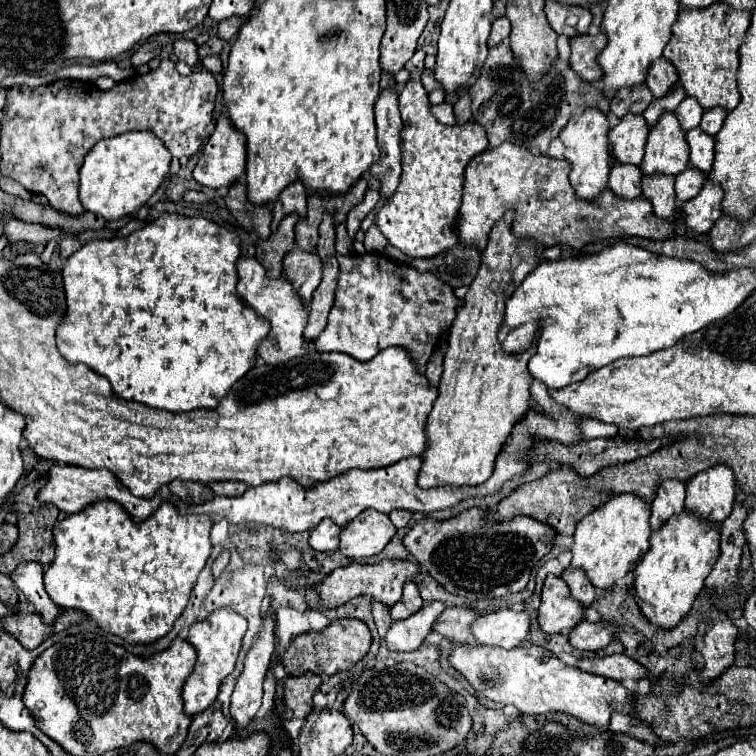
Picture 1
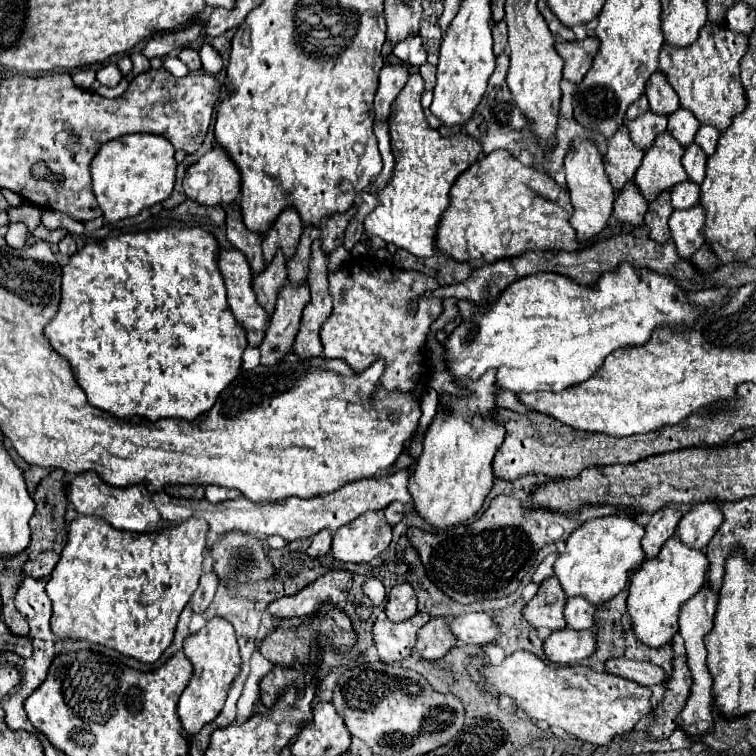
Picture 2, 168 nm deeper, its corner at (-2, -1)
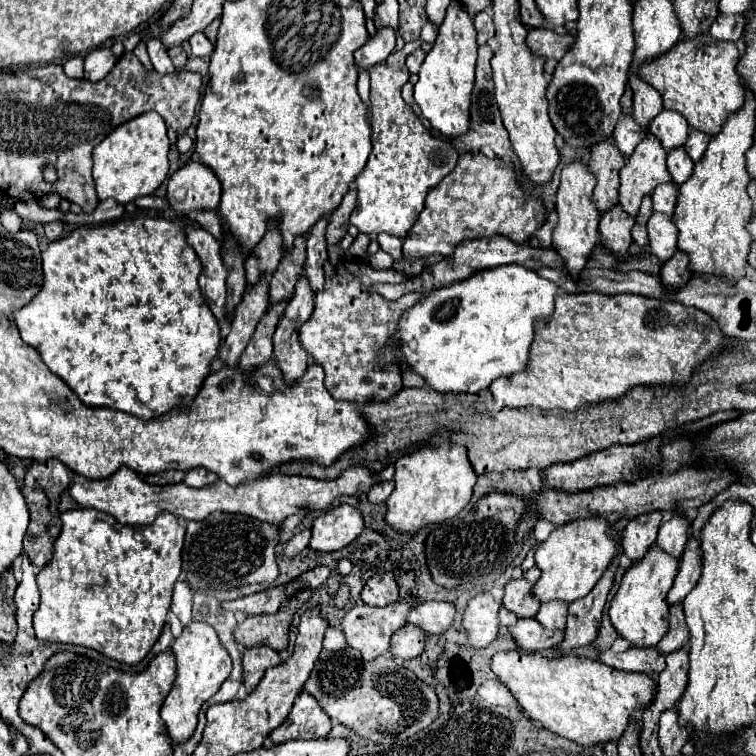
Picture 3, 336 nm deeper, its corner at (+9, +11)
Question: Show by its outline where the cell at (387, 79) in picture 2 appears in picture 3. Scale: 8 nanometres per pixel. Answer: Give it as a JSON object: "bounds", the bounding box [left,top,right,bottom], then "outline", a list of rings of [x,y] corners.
{"bounds":[354,28,396,70],"outline":[[[382,28],[374,36],[368,38],[368,44],[360,46],[354,52],[354,62],[356,66],[370,70],[374,64],[384,62],[392,52],[394,52],[394,38],[396,32],[392,28]]]}

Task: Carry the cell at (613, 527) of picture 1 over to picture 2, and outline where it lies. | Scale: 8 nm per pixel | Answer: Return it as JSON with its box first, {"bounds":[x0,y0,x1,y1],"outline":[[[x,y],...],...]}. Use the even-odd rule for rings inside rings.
{"bounds":[555,514,645,630],"outline":[[[611,514],[605,518],[587,520],[567,538],[565,552],[559,554],[555,562],[555,576],[559,578],[567,596],[573,596],[567,598],[567,606],[565,606],[565,620],[569,628],[575,630],[593,628],[595,606],[617,596],[627,584],[627,580],[633,576],[633,572],[645,562],[645,552],[641,546],[643,532],[645,528],[637,524],[635,518]],[[583,596],[595,606],[587,604]]]}

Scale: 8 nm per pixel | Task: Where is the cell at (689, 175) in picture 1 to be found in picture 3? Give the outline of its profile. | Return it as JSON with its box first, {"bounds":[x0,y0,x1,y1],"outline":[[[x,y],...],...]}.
{"bounds":[652,182,678,216],"outline":[[[674,182],[660,184],[652,192],[652,210],[666,214],[666,216],[672,216],[674,206],[676,206],[676,196],[678,196],[678,186]]]}

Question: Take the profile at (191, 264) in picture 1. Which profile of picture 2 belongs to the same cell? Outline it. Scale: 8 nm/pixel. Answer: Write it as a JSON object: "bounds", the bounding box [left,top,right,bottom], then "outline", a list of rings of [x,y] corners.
{"bounds":[45,228,247,422],"outline":[[[157,228],[149,232],[125,232],[117,236],[109,236],[103,242],[91,242],[79,252],[75,252],[69,258],[69,264],[63,268],[63,280],[61,280],[61,304],[57,316],[47,324],[45,336],[49,338],[51,346],[69,360],[77,382],[83,386],[87,400],[117,418],[127,416],[141,416],[151,422],[159,418],[181,418],[181,420],[195,420],[197,416],[205,414],[209,408],[213,408],[217,396],[221,394],[235,376],[241,372],[243,364],[243,352],[247,348],[247,330],[235,320],[229,304],[227,304],[227,288],[225,280],[219,272],[219,252],[221,246],[213,234],[209,234],[203,228]]]}

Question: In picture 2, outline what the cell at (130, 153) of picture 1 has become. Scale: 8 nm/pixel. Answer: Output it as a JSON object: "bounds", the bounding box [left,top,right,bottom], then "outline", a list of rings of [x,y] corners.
{"bounds":[91,134,177,224],"outline":[[[127,134],[103,144],[91,162],[93,194],[103,212],[103,220],[111,224],[119,222],[169,198],[177,166],[173,154],[171,142],[157,134]]]}

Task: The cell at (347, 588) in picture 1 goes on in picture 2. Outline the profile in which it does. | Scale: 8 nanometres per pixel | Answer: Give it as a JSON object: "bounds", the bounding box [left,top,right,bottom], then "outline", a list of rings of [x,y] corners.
{"bounds":[267,570,353,618],"outline":[[[331,570],[315,582],[307,584],[293,596],[279,598],[267,604],[267,612],[277,618],[293,618],[293,616],[311,616],[319,612],[321,604],[329,602],[333,606],[345,606],[349,590],[353,586],[353,574],[347,570]]]}

